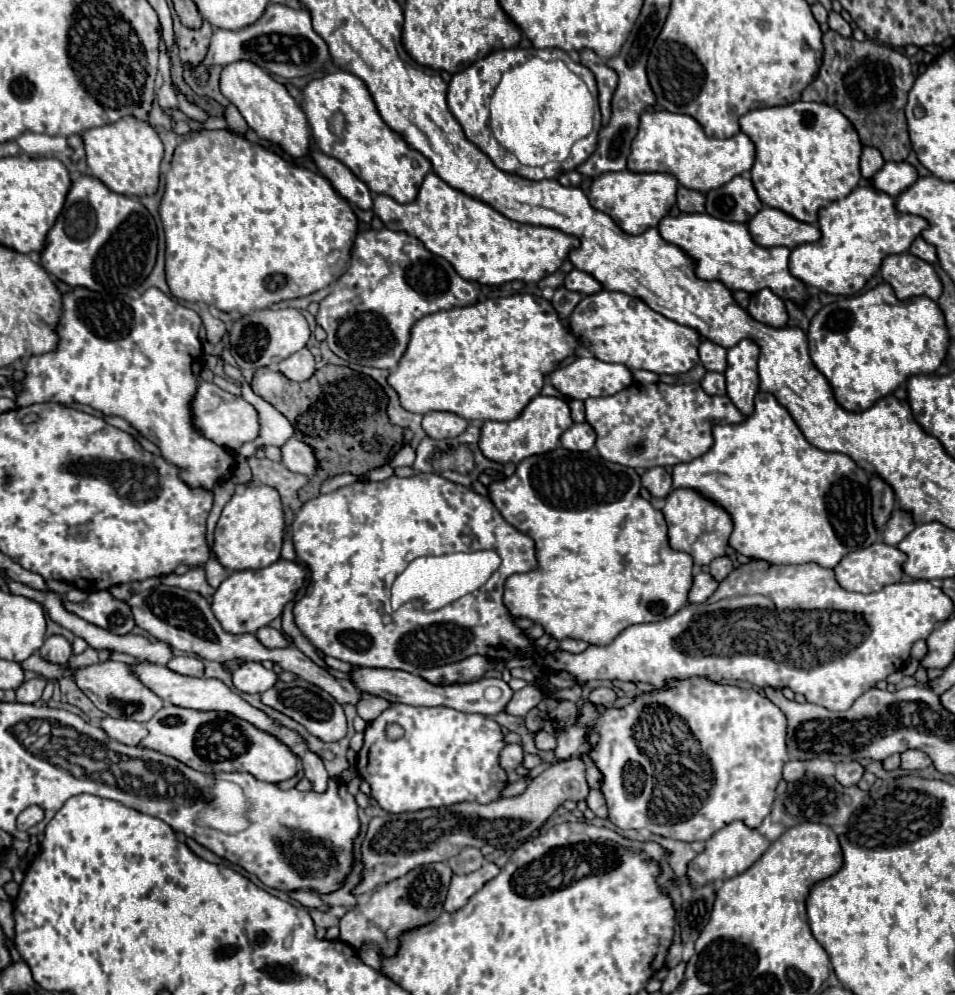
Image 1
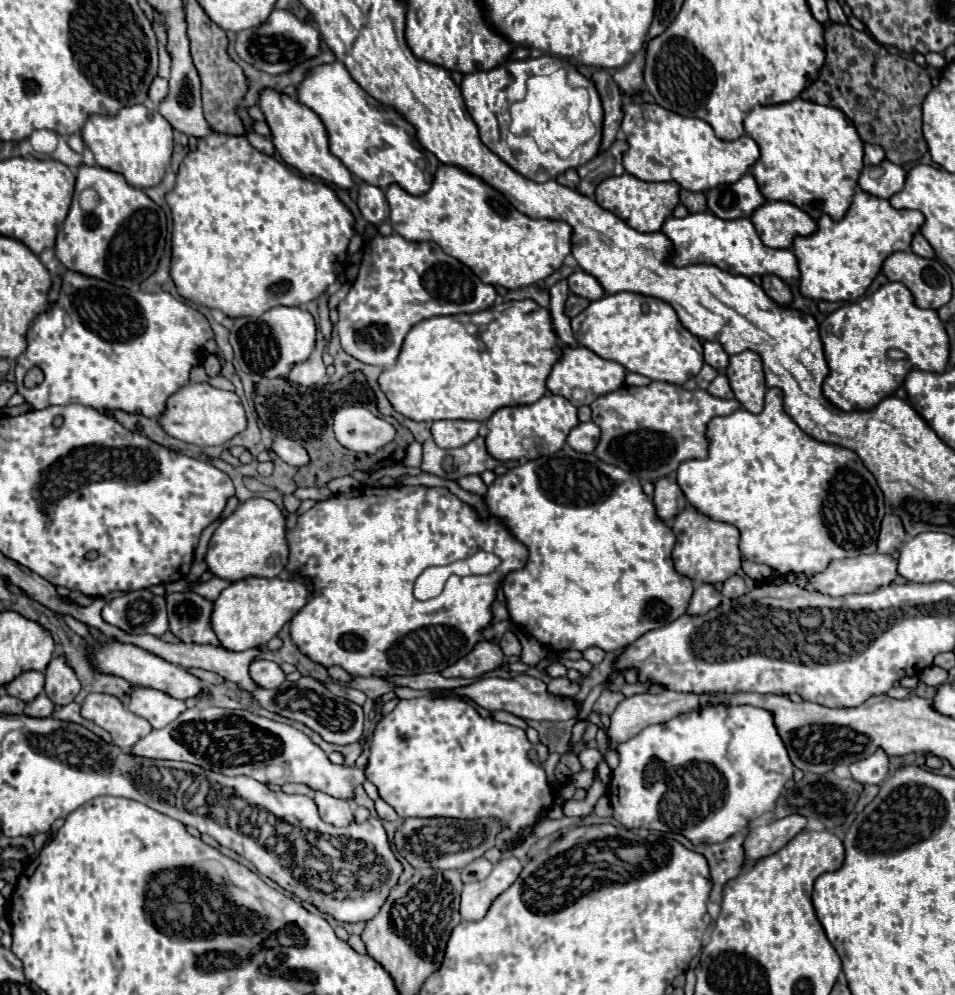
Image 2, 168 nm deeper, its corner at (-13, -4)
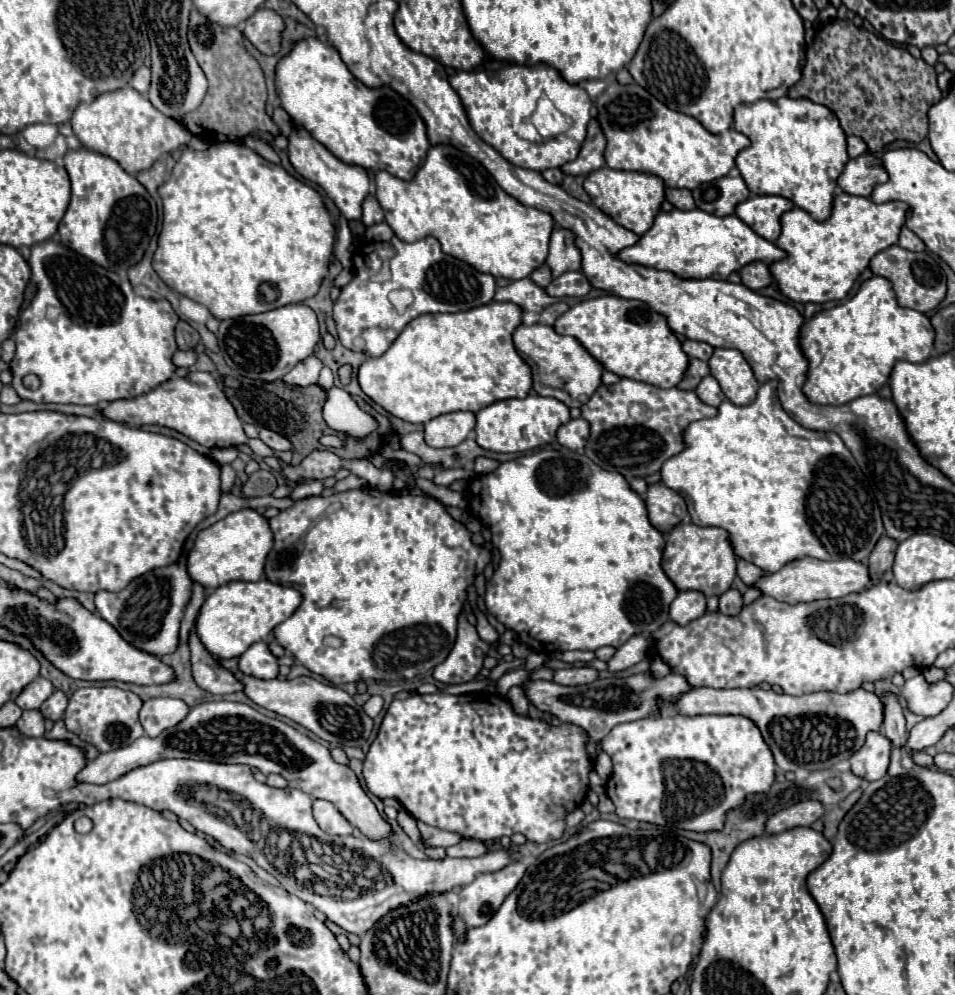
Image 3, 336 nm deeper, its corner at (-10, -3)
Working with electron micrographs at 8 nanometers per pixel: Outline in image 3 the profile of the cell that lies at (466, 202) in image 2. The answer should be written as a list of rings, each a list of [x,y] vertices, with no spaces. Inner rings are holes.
[[[451,144],[431,146],[425,164],[417,170],[417,174],[411,180],[399,180],[385,170],[375,172],[375,198],[385,212],[387,224],[401,240],[415,242],[433,236],[441,242],[445,254],[455,256],[471,264],[479,272],[487,272],[495,278],[497,276],[509,280],[527,278],[537,266],[541,266],[545,262],[549,250],[549,238],[555,226],[553,218],[547,212],[529,208],[519,200],[515,200],[513,196],[509,196],[495,182],[495,178],[487,172],[483,164],[479,164],[475,158],[471,158],[469,154],[465,154],[463,150]]]

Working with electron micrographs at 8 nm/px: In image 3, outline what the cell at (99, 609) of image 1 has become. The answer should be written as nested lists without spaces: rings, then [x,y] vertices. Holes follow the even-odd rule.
[[[181,554],[175,564],[149,570],[145,576],[131,580],[121,592],[95,592],[95,608],[121,634],[123,640],[147,654],[161,658],[177,650],[179,624],[185,606],[191,600],[191,590],[193,582],[185,568],[185,554]]]

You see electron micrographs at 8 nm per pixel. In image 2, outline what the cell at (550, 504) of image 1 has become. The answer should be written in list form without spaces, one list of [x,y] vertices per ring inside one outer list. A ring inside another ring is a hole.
[[[566,445],[550,457],[526,461],[506,475],[498,475],[484,499],[488,511],[502,517],[504,525],[518,541],[528,545],[530,551],[526,567],[512,571],[504,579],[502,591],[508,601],[510,617],[552,651],[584,651],[588,647],[618,651],[634,643],[646,631],[672,623],[688,611],[694,583],[674,569],[674,531],[658,517],[638,477],[600,461],[596,453],[576,453]]]

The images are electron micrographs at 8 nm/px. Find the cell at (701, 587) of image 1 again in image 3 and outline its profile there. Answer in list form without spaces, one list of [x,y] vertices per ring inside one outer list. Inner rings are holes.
[[[679,592],[677,598],[671,602],[671,608],[669,608],[669,618],[675,622],[675,624],[689,624],[697,618],[701,618],[705,614],[705,596],[701,592]]]

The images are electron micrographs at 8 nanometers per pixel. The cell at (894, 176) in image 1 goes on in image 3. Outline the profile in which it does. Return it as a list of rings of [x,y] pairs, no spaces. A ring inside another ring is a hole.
[[[871,154],[851,158],[845,164],[843,174],[837,178],[837,186],[855,196],[869,196],[873,186],[881,182],[887,182],[887,172]]]

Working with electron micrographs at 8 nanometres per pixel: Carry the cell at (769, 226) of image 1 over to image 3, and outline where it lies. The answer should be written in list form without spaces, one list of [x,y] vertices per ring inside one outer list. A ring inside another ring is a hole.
[[[749,196],[735,206],[735,216],[751,226],[761,238],[775,242],[781,234],[779,218],[791,208],[793,202],[783,196]]]

